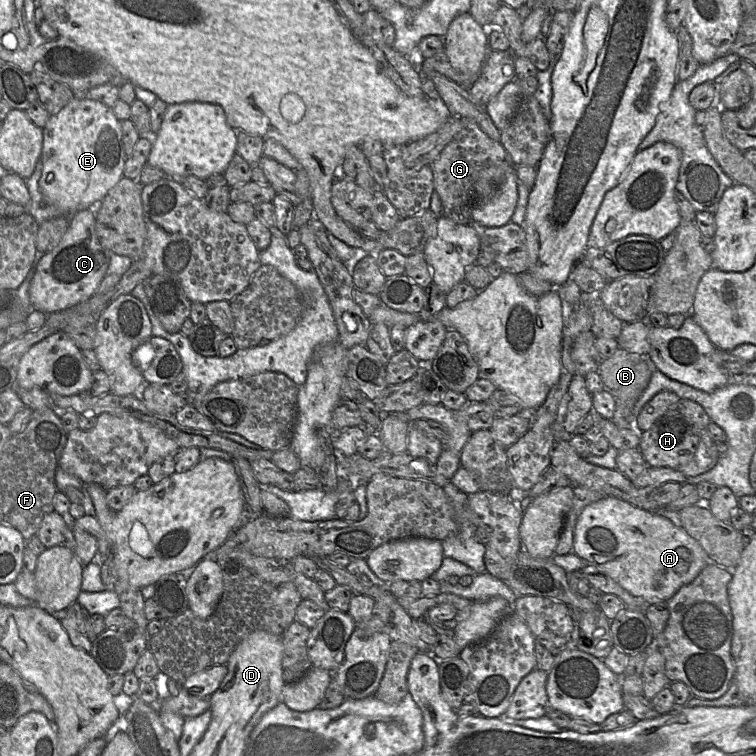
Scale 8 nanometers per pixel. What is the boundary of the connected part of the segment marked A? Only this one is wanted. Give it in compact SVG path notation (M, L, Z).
M606 496L583 509L576 522L572 553L647 604L667 602L711 563L699 542L682 526L613 496Z

